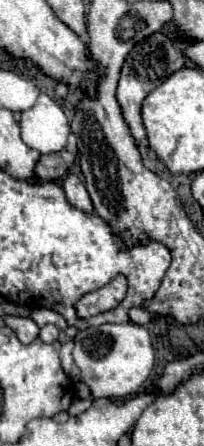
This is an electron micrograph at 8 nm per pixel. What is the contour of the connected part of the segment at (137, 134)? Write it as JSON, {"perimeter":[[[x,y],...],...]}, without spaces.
{"perimeter":[[[154,32],[152,36],[144,38],[142,42],[138,42],[130,50],[130,54],[126,56],[126,62],[122,66],[116,98],[118,98],[120,106],[122,106],[124,120],[128,120],[128,126],[132,128],[132,136],[136,138],[136,142],[140,142],[144,146],[148,146],[148,140],[146,140],[142,116],[140,116],[140,104],[142,104],[144,96],[148,96],[148,92],[158,88],[168,76],[172,76],[176,70],[180,70],[184,66],[186,56],[184,56],[182,48],[184,48],[184,44],[178,38],[170,38],[164,32]]]}

